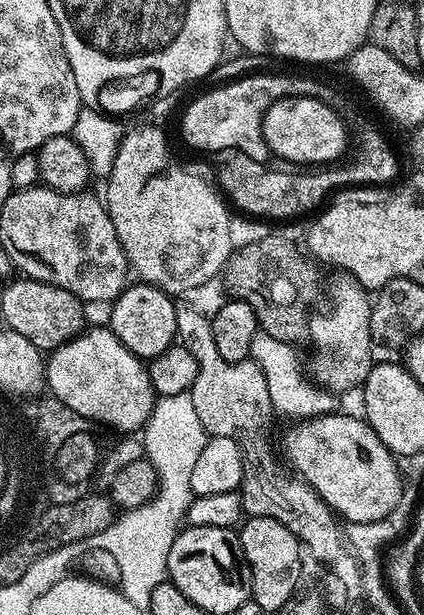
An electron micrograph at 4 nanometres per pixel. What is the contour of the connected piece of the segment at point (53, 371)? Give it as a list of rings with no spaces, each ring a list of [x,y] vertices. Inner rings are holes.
[[[87,328],[49,355],[46,363],[49,393],[78,412],[90,424],[99,422],[118,432],[138,432],[154,411],[156,395],[150,383],[149,369],[108,328]]]

